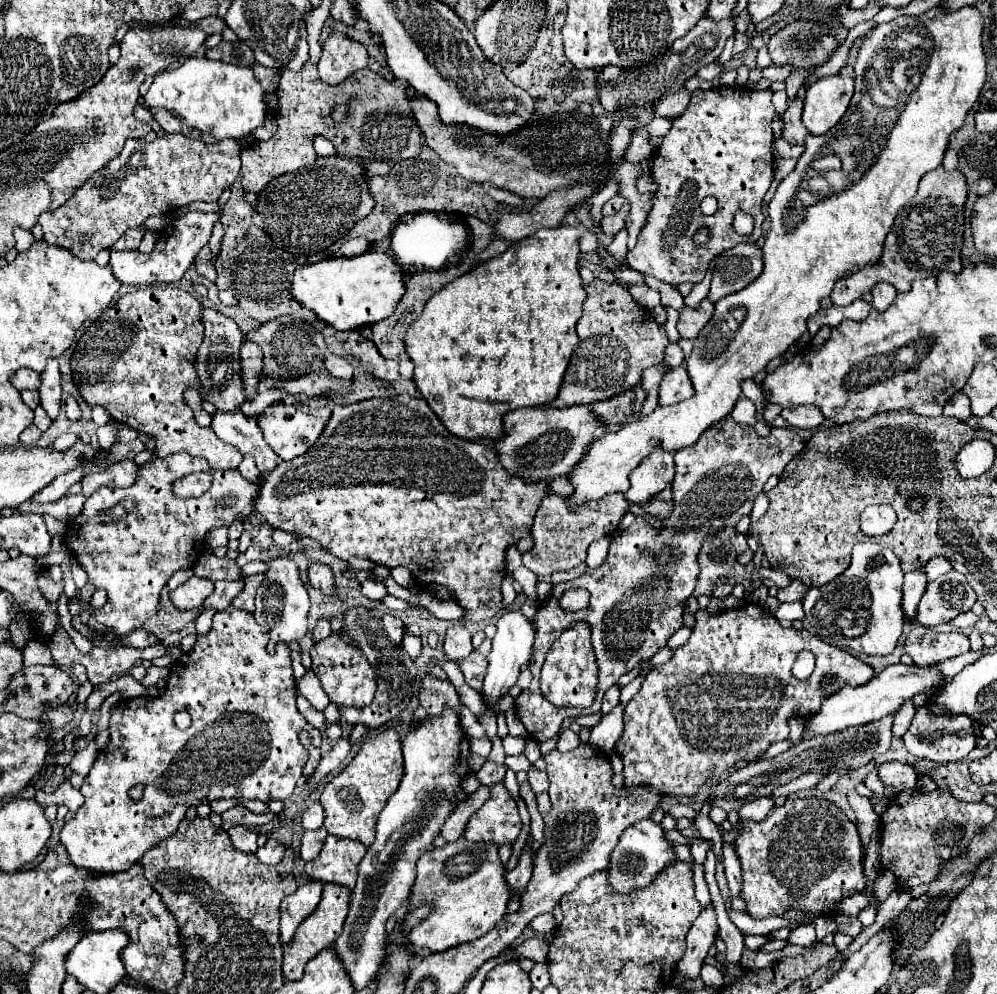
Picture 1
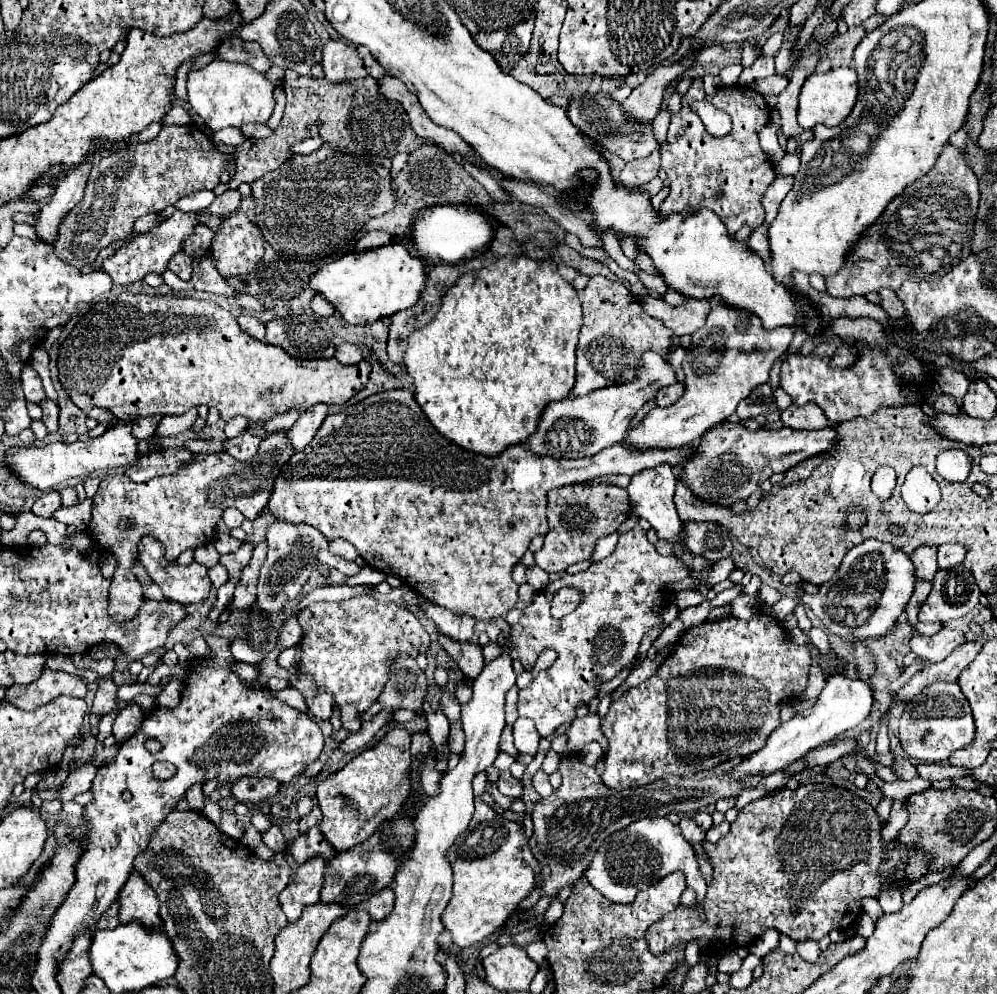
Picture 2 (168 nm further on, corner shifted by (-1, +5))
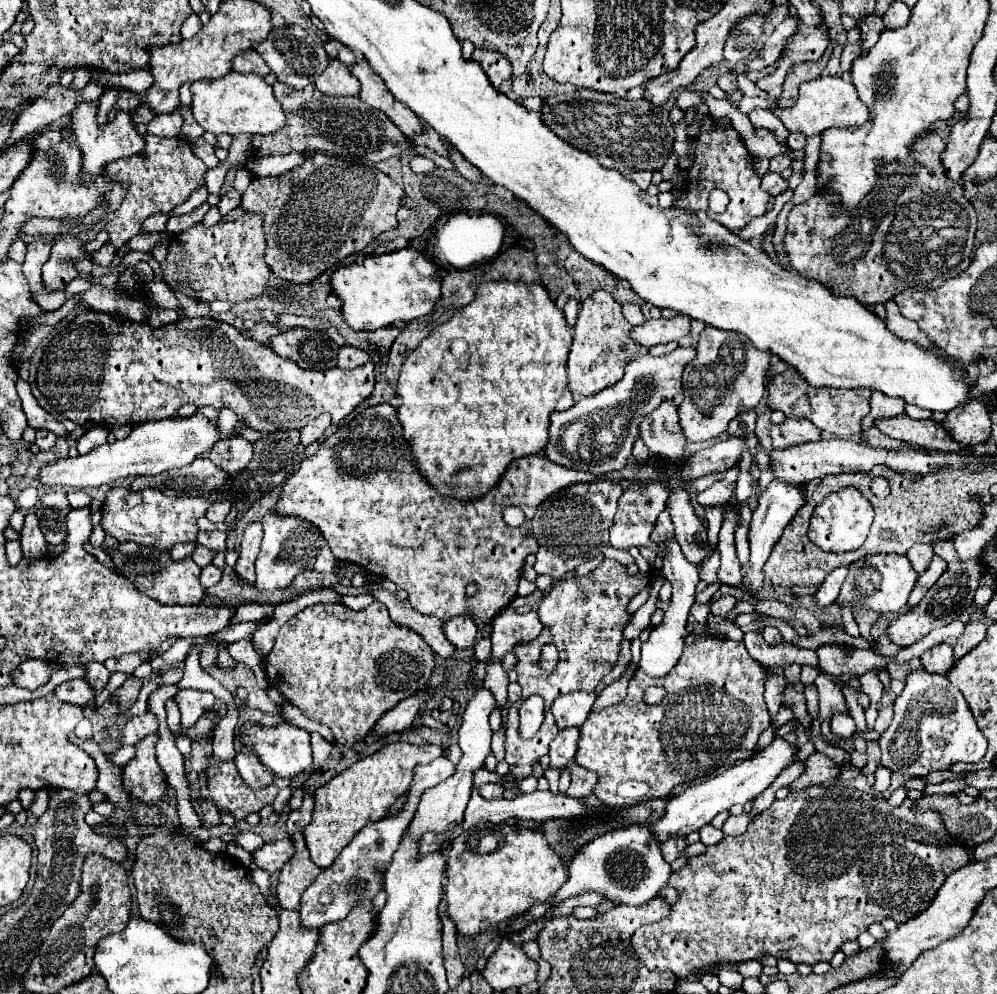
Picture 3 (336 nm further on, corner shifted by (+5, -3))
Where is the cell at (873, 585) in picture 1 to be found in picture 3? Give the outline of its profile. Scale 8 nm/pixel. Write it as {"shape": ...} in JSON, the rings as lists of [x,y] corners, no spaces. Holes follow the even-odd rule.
{"shape":[[[883,553],[883,555],[871,555],[871,557],[863,557],[859,561],[855,561],[851,565],[851,571],[841,587],[841,593],[837,597],[837,605],[851,605],[853,611],[859,609],[871,609],[879,615],[891,615],[891,613],[899,613],[909,599],[909,593],[915,587],[917,581],[917,571],[911,567],[909,559],[905,555],[897,555],[897,553]]]}

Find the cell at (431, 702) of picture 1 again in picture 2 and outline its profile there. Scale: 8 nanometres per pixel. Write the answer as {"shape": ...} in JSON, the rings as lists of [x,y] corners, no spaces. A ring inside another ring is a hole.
{"shape":[[[449,691],[441,695],[441,709],[443,709],[443,715],[449,719],[449,723],[455,723],[461,719],[461,705]]]}

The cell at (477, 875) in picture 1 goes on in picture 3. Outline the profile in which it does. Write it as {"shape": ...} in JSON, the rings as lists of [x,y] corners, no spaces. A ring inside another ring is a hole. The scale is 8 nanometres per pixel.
{"shape":[[[481,823],[473,829],[467,829],[463,835],[459,835],[447,857],[447,909],[449,917],[453,917],[459,935],[473,937],[489,927],[497,927],[499,923],[507,921],[509,917],[515,917],[517,913],[523,913],[529,909],[535,901],[543,901],[545,897],[553,895],[565,881],[567,881],[567,867],[557,857],[557,851],[549,847],[545,841],[545,835],[541,831],[523,829],[519,825],[507,825],[507,823]]]}

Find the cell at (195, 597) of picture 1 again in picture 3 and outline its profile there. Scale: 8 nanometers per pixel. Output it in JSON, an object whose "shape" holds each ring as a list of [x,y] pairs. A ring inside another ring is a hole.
{"shape":[[[135,541],[117,543],[113,547],[105,549],[111,561],[115,563],[115,571],[123,577],[127,577],[141,593],[149,595],[151,599],[163,603],[163,605],[197,605],[203,595],[205,587],[199,583],[201,567],[193,561],[193,557],[183,557],[181,561],[173,561],[167,551],[157,551],[147,545],[137,545]]]}

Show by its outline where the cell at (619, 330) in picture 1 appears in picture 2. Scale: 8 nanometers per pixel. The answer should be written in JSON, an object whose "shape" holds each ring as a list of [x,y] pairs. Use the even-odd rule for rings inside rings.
{"shape":[[[601,275],[591,277],[587,287],[581,291],[581,301],[583,327],[577,345],[577,381],[571,395],[587,395],[595,389],[619,385],[619,381],[633,381],[643,353],[667,353],[671,345],[671,329],[647,315],[621,281],[611,281]]]}

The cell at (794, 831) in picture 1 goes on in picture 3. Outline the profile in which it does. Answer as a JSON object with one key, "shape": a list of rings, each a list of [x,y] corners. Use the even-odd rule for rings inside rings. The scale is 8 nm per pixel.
{"shape":[[[817,785],[799,793],[789,793],[783,801],[775,799],[767,811],[763,811],[759,817],[755,817],[749,823],[743,835],[723,837],[717,845],[707,847],[703,855],[689,859],[683,869],[679,869],[669,877],[669,885],[679,893],[679,899],[671,905],[671,913],[659,923],[639,927],[631,943],[637,957],[649,969],[667,969],[677,977],[687,977],[693,969],[701,969],[705,965],[713,965],[719,961],[743,963],[749,959],[757,961],[763,955],[789,959],[793,963],[815,965],[819,961],[831,961],[845,941],[855,941],[863,931],[869,929],[871,923],[881,923],[887,917],[901,923],[901,921],[909,921],[909,917],[915,917],[917,913],[923,913],[929,907],[929,901],[933,901],[933,897],[937,895],[937,889],[941,889],[941,885],[945,883],[945,877],[949,877],[949,873],[953,873],[955,869],[971,863],[971,859],[973,859],[973,851],[965,849],[965,845],[957,843],[947,833],[945,825],[941,823],[941,815],[937,811],[921,811],[913,805],[911,799],[905,799],[899,807],[893,807],[883,797],[873,793],[865,793],[865,791],[857,791],[841,785],[831,785],[831,787]]]}

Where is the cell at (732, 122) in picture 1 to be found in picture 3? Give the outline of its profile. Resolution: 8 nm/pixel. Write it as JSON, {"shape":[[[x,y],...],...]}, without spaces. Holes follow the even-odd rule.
{"shape":[[[689,109],[685,119],[675,125],[677,137],[675,137],[675,143],[673,143],[673,155],[667,159],[661,173],[665,175],[665,179],[671,179],[673,175],[679,175],[679,173],[687,173],[689,181],[685,185],[673,187],[671,191],[679,193],[679,199],[675,201],[675,207],[683,207],[683,209],[689,209],[689,211],[703,209],[707,213],[709,211],[709,207],[707,207],[709,193],[713,189],[725,191],[729,195],[729,207],[721,213],[721,219],[717,217],[717,221],[721,221],[721,225],[725,225],[731,231],[739,231],[751,219],[765,213],[769,193],[765,193],[761,189],[761,179],[753,173],[753,159],[751,159],[749,151],[745,149],[745,145],[741,141],[741,135],[729,125],[727,119],[705,117],[701,121],[701,135],[697,139],[689,141],[687,139],[687,127],[689,127],[689,123],[693,123],[693,119],[695,119],[695,109]],[[689,153],[697,153],[697,155],[693,155],[693,167],[689,171],[681,171],[677,167],[677,163],[681,159],[679,155],[689,155]]]}

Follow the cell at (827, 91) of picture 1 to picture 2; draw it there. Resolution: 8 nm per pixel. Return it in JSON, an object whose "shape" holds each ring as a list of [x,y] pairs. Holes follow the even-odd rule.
{"shape":[[[851,67],[831,69],[827,73],[813,73],[801,87],[799,97],[799,125],[803,129],[813,129],[817,123],[833,127],[839,125],[853,109],[857,97],[857,71]]]}

